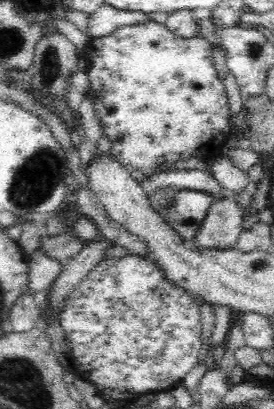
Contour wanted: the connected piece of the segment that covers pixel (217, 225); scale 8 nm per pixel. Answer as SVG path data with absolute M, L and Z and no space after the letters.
M231 197L215 199L194 237L197 249L227 249L235 247L243 231L243 208Z

